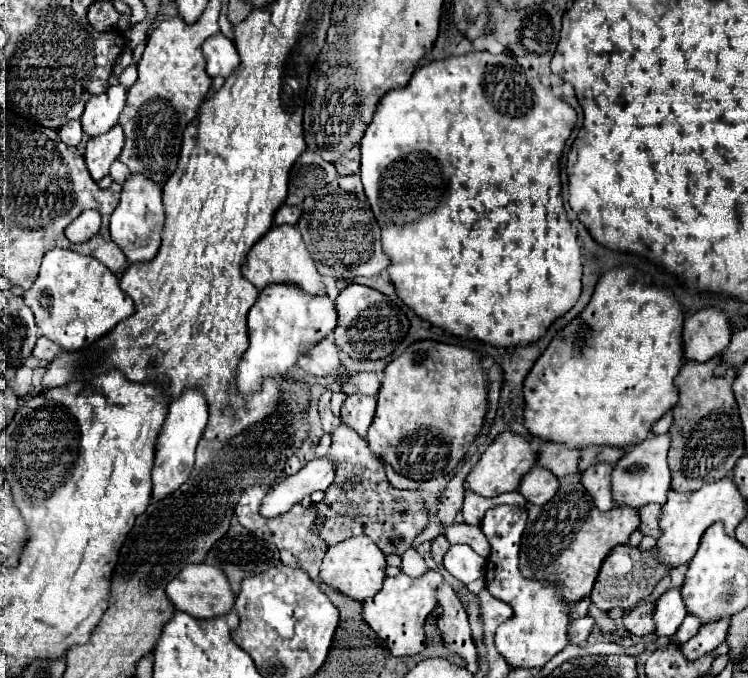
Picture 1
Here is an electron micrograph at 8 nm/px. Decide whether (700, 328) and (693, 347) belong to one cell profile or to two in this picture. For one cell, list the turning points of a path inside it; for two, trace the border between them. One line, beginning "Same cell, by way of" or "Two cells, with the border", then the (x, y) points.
Same cell, by way of (697, 338)

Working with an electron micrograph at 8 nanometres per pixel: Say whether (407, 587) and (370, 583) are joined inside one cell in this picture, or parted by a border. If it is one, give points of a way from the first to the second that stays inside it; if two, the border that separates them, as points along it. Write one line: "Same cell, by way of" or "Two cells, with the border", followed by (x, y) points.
Two cells, with the border (362, 603), (364, 600), (366, 600), (366, 598), (374, 597), (378, 592), (380, 592), (386, 577)

